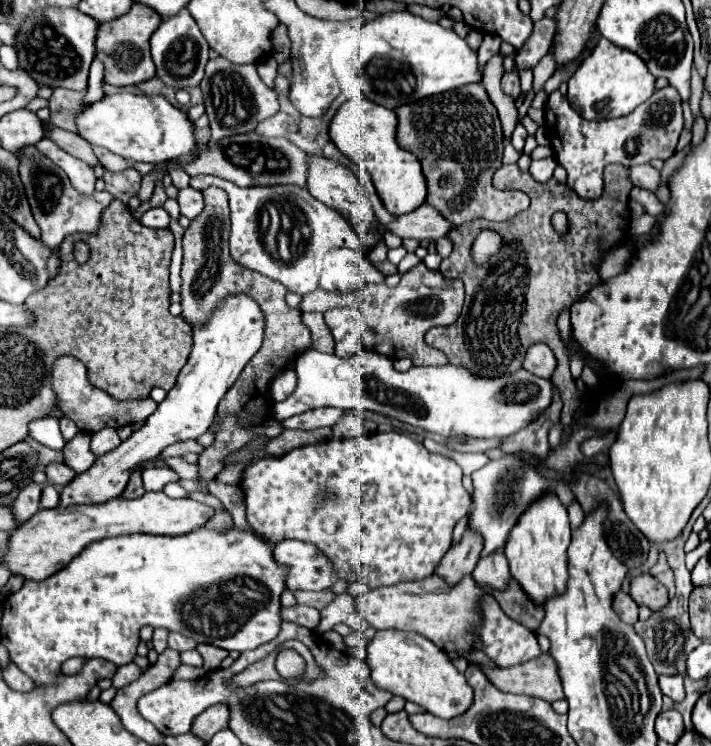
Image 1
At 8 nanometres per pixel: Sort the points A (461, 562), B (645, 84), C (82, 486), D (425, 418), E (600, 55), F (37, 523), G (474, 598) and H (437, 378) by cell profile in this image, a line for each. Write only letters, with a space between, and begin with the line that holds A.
A
B E
C
D H
F
G

